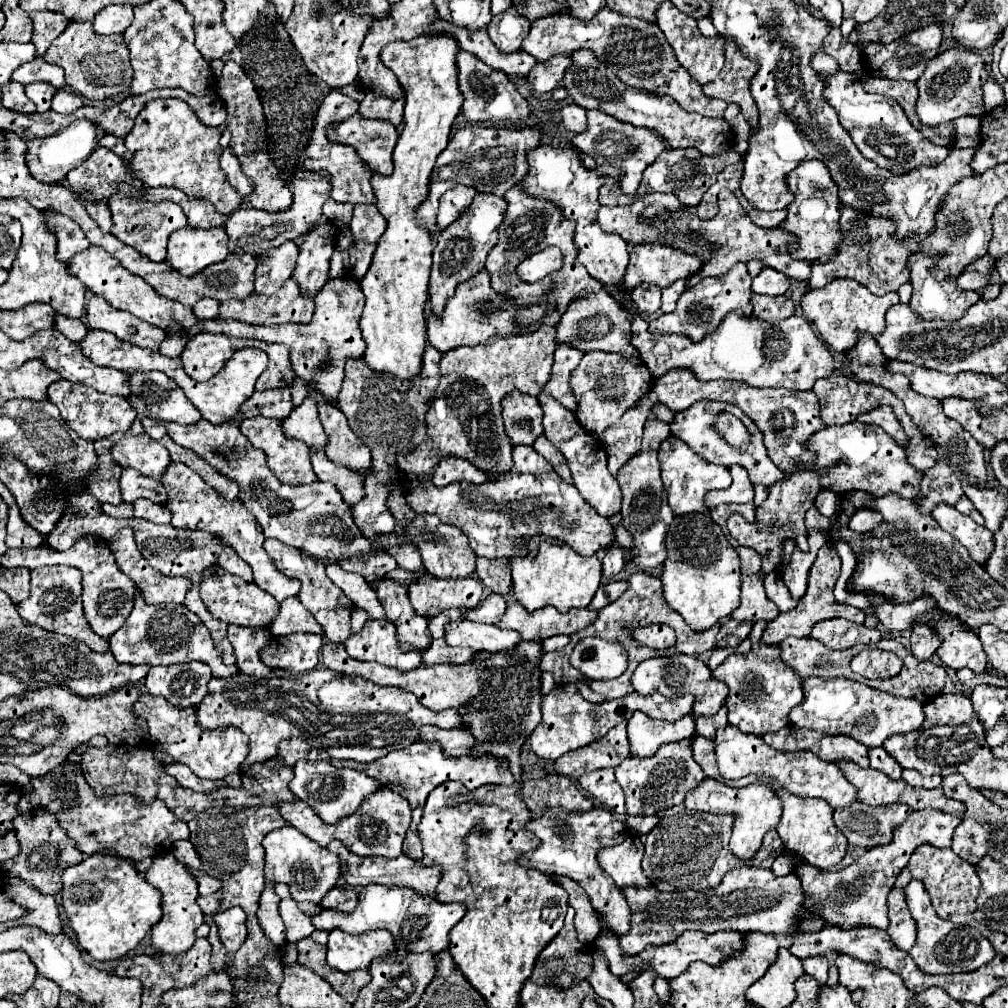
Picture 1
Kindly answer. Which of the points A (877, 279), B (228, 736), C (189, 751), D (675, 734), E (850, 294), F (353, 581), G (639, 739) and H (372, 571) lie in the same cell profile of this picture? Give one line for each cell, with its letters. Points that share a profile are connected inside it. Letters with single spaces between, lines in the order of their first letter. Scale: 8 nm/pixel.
A
B C
D G
E
F
H

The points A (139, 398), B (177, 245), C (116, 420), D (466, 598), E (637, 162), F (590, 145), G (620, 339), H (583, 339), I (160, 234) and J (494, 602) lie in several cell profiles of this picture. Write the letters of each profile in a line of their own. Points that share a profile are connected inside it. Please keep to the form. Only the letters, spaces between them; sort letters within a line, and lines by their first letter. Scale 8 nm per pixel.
A
B
C
D
E F
G H
I
J

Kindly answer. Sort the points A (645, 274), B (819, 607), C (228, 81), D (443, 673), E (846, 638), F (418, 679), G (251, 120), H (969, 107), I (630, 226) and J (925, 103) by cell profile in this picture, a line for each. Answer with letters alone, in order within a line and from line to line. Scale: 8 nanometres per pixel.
A
B
C G
D F
E
H J
I

